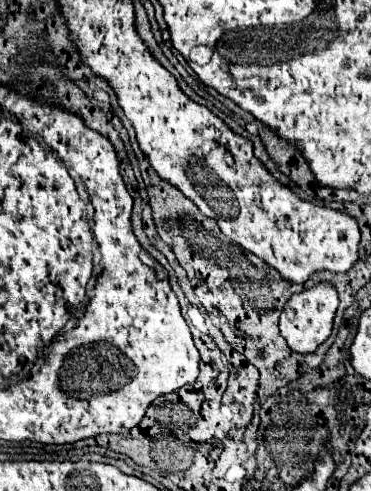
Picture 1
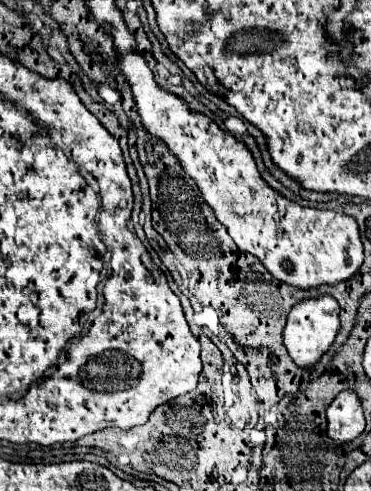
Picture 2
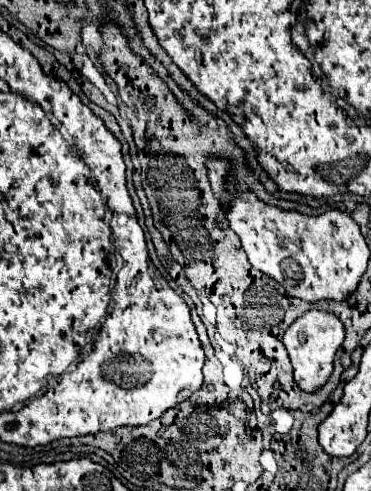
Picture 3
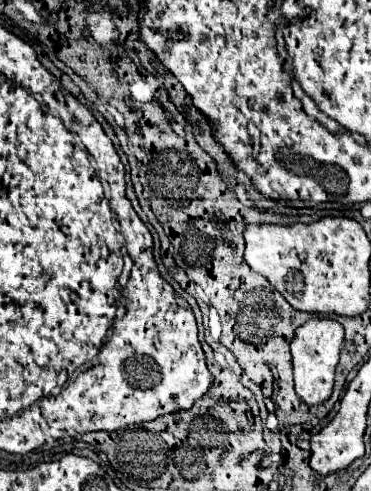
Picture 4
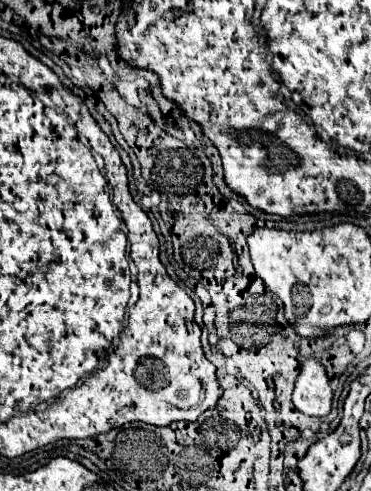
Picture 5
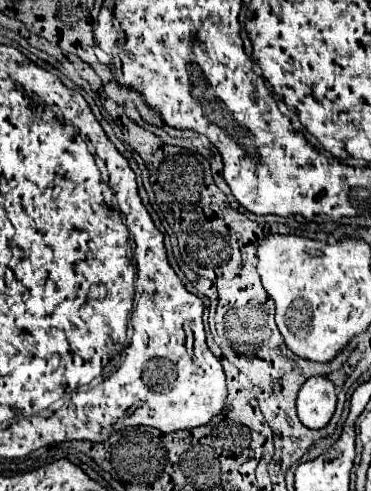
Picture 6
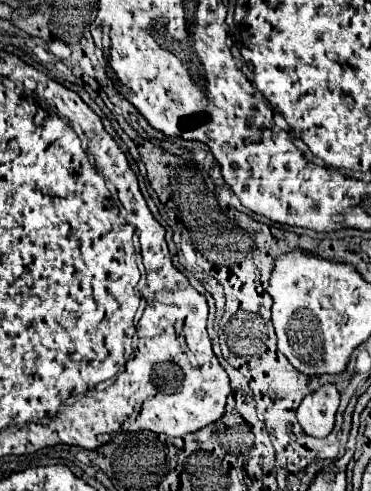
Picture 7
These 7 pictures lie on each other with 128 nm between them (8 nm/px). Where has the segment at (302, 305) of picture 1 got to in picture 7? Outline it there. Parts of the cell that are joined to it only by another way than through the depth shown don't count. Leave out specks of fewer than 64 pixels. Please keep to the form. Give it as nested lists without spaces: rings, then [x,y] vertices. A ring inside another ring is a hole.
[[[324,384],[318,390],[304,396],[298,406],[296,418],[306,434],[326,438],[334,428],[334,416],[340,404],[340,392],[334,384]]]

